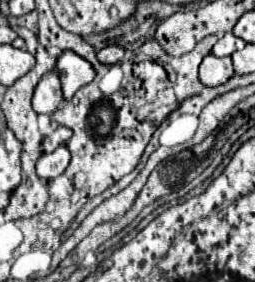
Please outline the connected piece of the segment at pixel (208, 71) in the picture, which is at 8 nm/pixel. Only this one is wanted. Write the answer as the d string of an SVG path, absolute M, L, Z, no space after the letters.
M209 53L201 67L199 67L199 79L205 87L217 87L221 83L225 83L227 79L233 77L233 63L231 57L215 57L213 53Z

